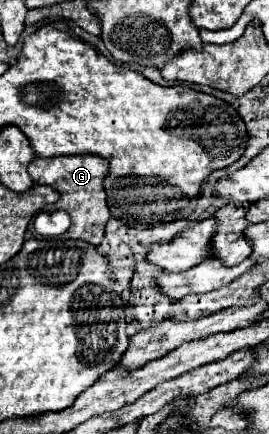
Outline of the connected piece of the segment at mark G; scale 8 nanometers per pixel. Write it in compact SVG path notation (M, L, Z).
M94 154L82 156L54 156L54 158L40 158L36 156L28 164L28 174L36 184L48 184L60 192L60 200L52 206L56 210L64 210L72 218L72 226L64 234L66 238L78 238L88 244L98 246L104 236L104 226L110 218L110 210L106 204L104 192L104 178L108 176L108 162Z

